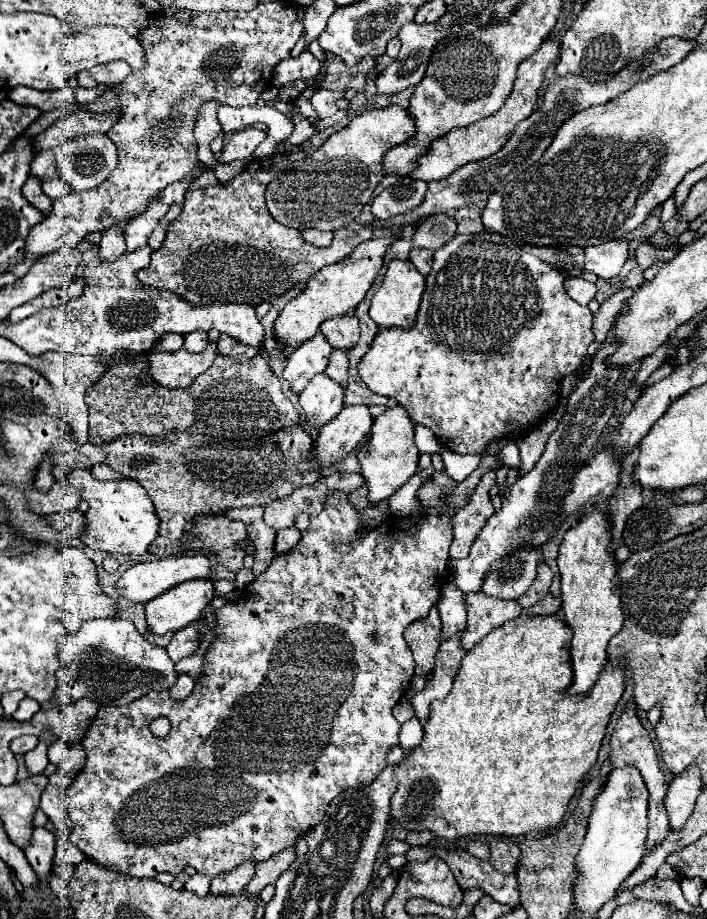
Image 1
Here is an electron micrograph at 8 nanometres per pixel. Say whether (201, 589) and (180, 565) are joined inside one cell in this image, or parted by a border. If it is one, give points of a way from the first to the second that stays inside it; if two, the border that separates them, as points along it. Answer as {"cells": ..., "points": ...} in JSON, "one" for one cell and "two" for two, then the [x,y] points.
{"cells":"two","points":[[145,604],[149,600],[161,596],[163,592],[168,592],[177,587],[177,584],[188,583],[189,580],[212,579]]}

